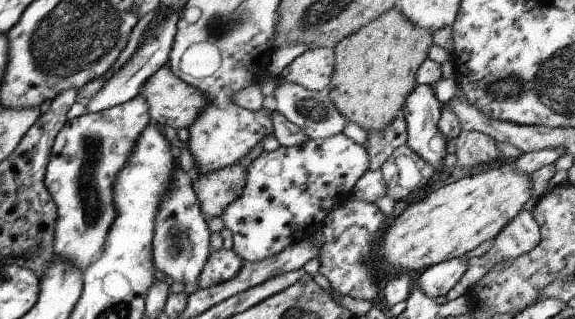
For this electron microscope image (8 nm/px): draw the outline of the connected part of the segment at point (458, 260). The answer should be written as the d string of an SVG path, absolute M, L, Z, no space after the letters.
M459 256L433 265L433 267L428 267L416 276L414 285L419 287L431 299L445 295L465 275L467 261L467 258Z

